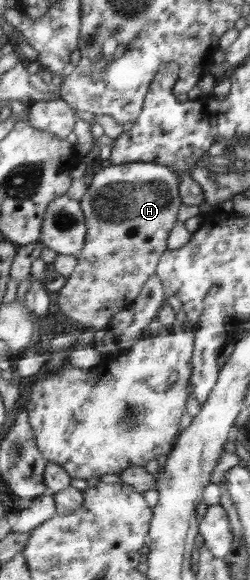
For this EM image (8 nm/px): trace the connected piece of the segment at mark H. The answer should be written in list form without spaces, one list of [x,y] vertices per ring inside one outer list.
[[[136,161],[111,165],[94,175],[79,204],[86,224],[86,241],[65,285],[52,295],[52,311],[96,330],[106,328],[119,311],[132,307],[144,283],[152,275],[157,275],[162,254],[171,250],[168,249],[168,236],[176,221],[182,219],[182,207],[186,207],[181,196],[181,175],[171,165],[161,163]]]

